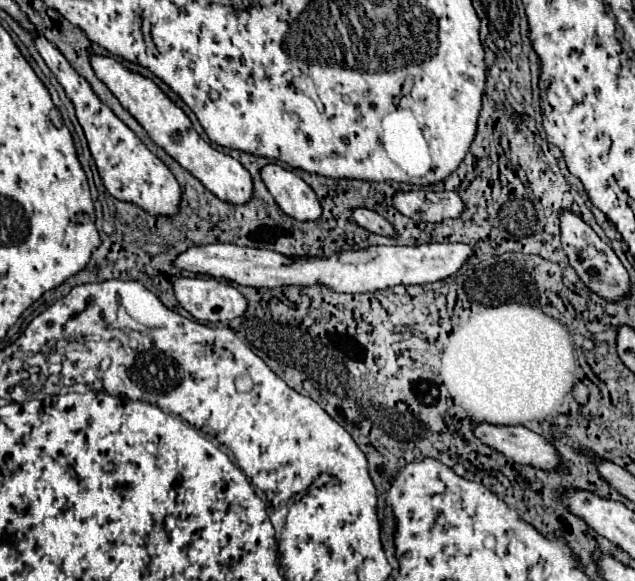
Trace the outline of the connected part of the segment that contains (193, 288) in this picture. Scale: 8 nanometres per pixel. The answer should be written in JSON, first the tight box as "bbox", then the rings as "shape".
{"bbox":[174,278,246,322],"shape":[[[178,278],[174,294],[200,322],[234,320],[246,310],[246,298],[234,286],[216,278]]]}

